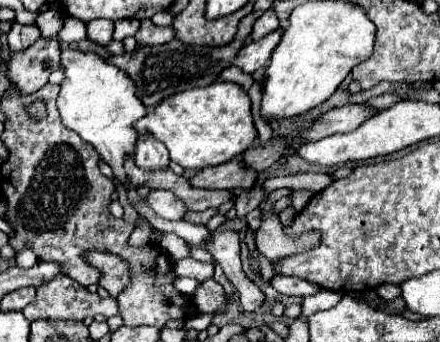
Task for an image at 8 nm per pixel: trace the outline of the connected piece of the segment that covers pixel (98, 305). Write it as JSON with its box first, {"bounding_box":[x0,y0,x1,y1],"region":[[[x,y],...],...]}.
{"bounding_box":[22,276,118,322],"region":[[[64,276],[64,278],[54,278],[52,282],[44,284],[44,286],[38,286],[36,288],[38,294],[34,298],[32,304],[28,304],[22,314],[34,322],[34,320],[74,320],[74,322],[84,322],[88,316],[96,316],[96,314],[102,314],[106,318],[110,316],[116,316],[118,314],[118,304],[114,298],[100,298],[96,292],[90,292],[88,288],[80,286],[76,280]]]}

